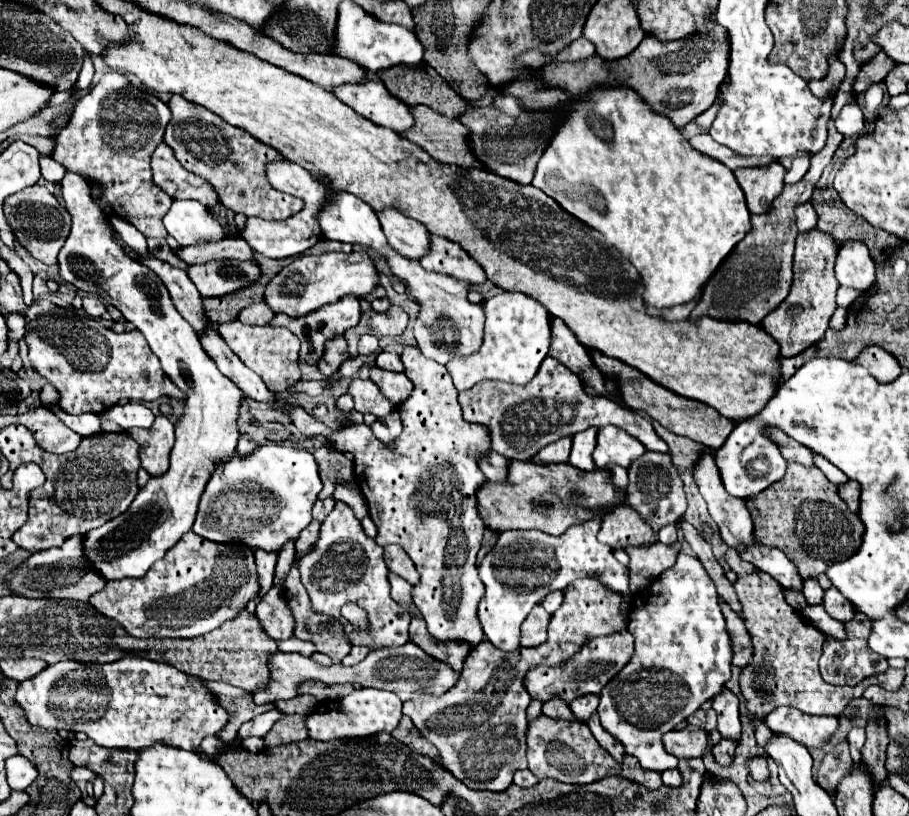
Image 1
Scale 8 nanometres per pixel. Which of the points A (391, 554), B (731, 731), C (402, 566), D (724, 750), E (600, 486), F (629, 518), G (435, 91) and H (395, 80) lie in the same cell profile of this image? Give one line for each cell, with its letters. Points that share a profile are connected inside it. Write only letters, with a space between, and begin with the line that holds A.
A C
B
D
E
F
G H

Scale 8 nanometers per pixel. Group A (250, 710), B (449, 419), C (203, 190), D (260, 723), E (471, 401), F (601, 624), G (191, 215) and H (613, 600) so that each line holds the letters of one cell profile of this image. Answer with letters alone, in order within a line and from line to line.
A
B
C
D
E
F H
G

